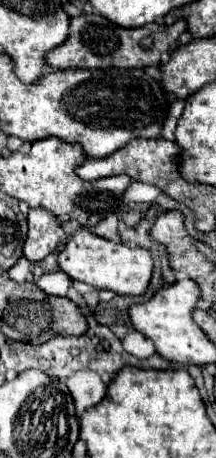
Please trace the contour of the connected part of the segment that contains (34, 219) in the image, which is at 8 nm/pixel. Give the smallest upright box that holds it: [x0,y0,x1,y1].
[24,210,60,262]

